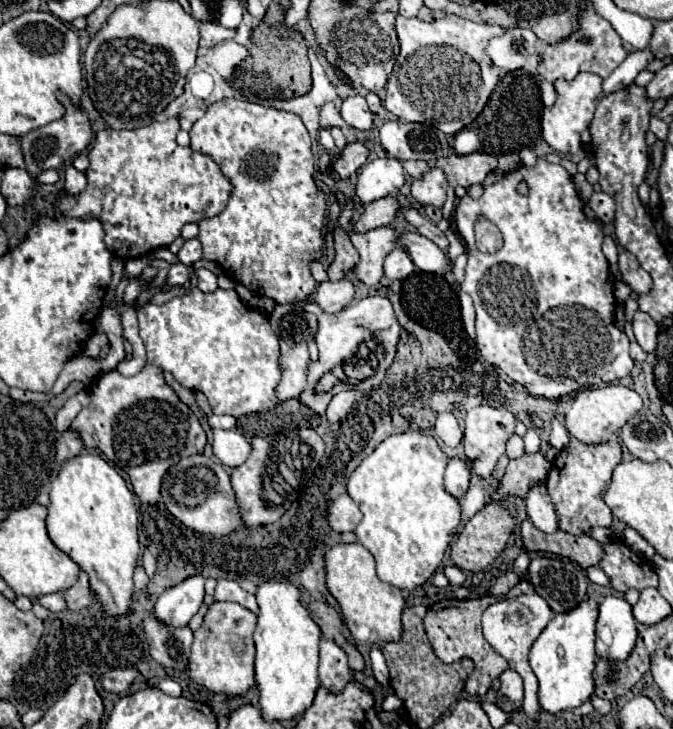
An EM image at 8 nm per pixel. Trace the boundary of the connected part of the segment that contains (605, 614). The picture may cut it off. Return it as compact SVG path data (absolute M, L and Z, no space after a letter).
M607 596L599 606L597 656L625 662L635 646L637 628L631 604L623 596Z

